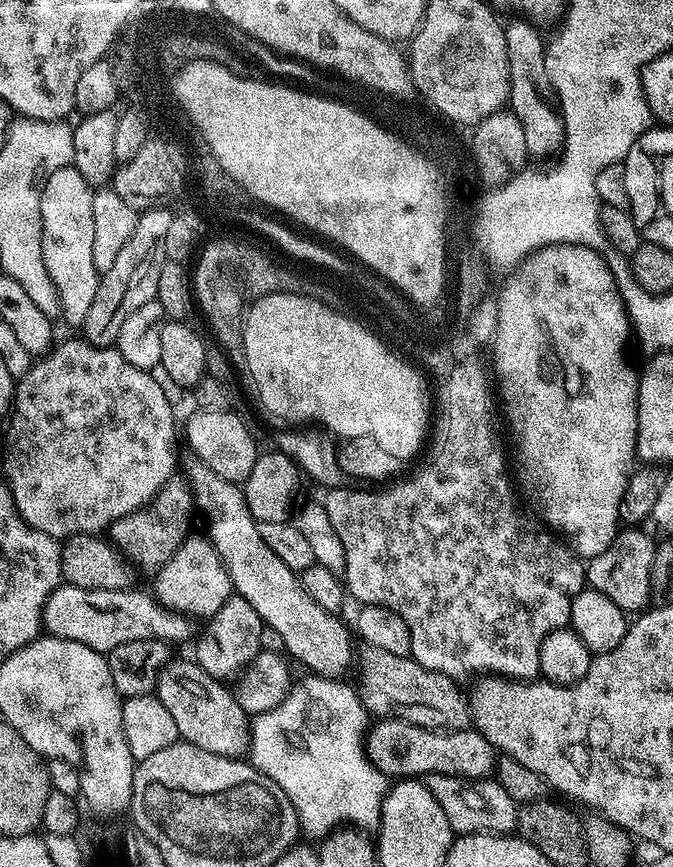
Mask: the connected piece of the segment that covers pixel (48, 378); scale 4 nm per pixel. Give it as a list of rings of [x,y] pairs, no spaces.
[[[77,338],[77,340],[64,340],[55,345],[43,358],[37,359],[33,363],[32,368],[26,373],[25,376],[19,377],[16,382],[16,399],[12,401],[10,409],[10,417],[12,421],[8,424],[8,433],[4,436],[4,476],[3,479],[8,485],[10,494],[14,498],[14,506],[18,510],[18,514],[24,519],[28,525],[34,530],[42,530],[42,534],[50,534],[57,538],[67,538],[69,536],[90,536],[93,534],[100,534],[104,531],[111,529],[112,524],[118,522],[119,519],[126,518],[132,512],[139,511],[140,508],[145,508],[157,499],[156,496],[164,488],[164,483],[172,476],[172,471],[176,468],[176,432],[178,436],[178,424],[176,428],[176,416],[172,413],[172,404],[168,401],[168,396],[164,393],[164,388],[155,380],[153,373],[146,368],[139,368],[138,366],[130,366],[130,362],[126,362],[126,358],[122,358],[122,354],[115,346],[110,348],[103,348],[98,344],[92,344],[89,340]]]

